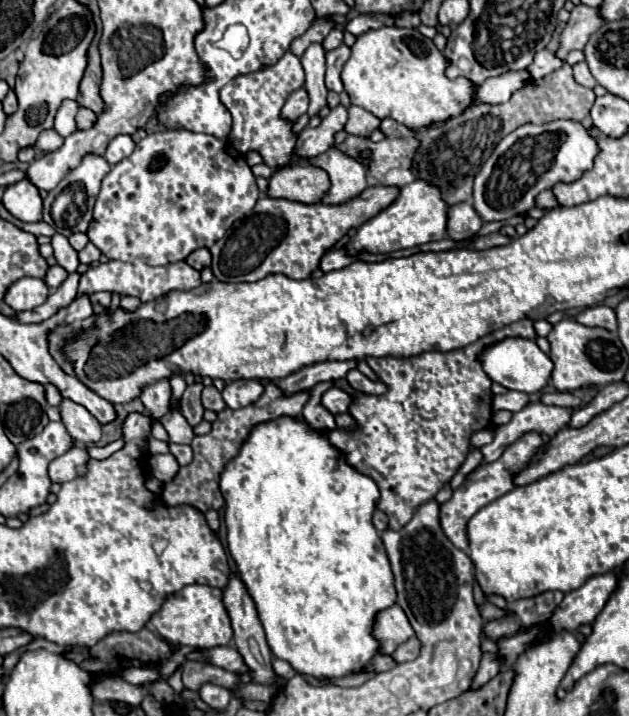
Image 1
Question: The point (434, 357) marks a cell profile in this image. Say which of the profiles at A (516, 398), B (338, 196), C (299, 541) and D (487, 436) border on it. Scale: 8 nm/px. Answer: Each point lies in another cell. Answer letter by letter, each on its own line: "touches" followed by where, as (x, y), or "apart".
A: touches (491, 403)
B: apart
C: touches (353, 468)
D: touches (474, 432)

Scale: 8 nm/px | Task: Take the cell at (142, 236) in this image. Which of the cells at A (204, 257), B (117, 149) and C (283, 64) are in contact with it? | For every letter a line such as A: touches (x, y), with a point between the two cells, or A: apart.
A: touches (195, 250)
B: touches (125, 156)
C: touches (234, 147)

